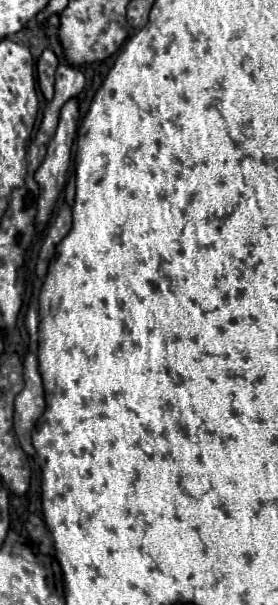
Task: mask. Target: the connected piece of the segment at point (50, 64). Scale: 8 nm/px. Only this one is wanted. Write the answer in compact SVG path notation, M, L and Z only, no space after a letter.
M44 49L38 59L38 85L40 85L40 91L46 97L46 101L52 101L52 95L54 95L56 67L58 67L58 59L56 59L54 51Z

